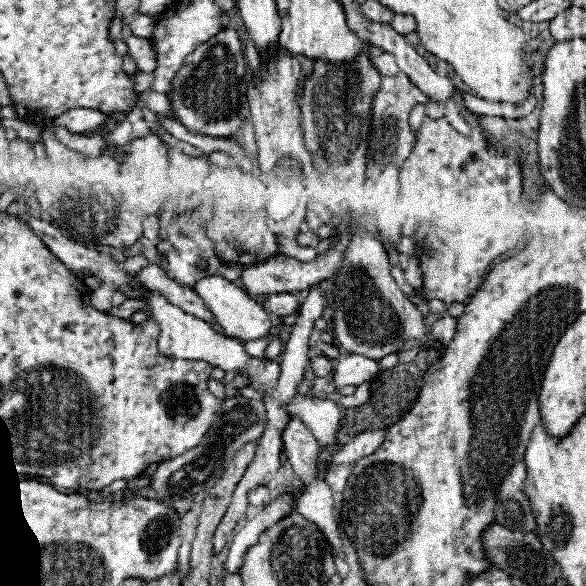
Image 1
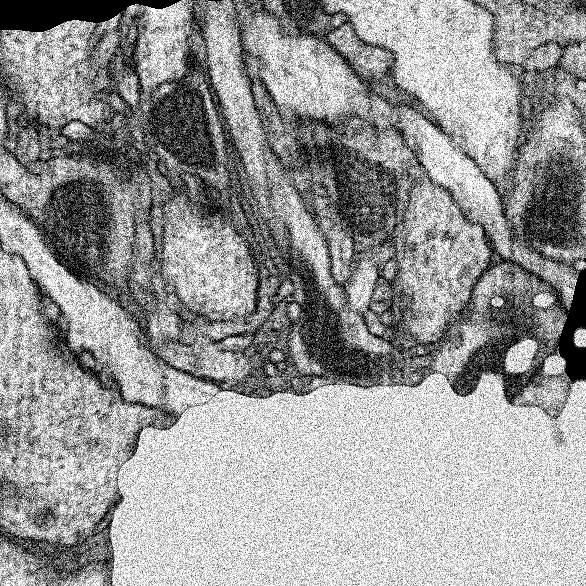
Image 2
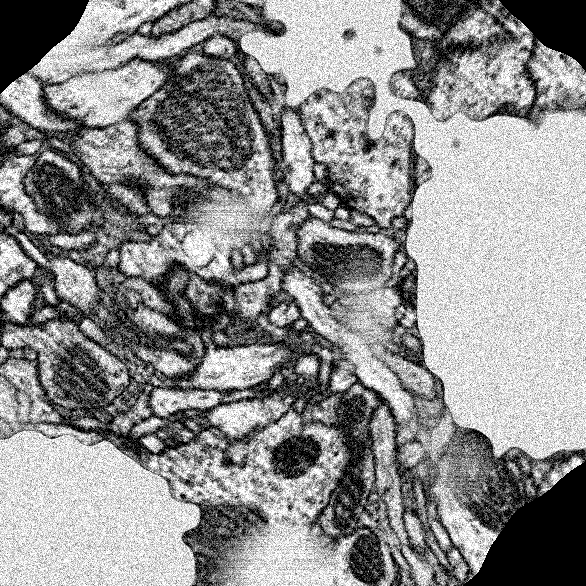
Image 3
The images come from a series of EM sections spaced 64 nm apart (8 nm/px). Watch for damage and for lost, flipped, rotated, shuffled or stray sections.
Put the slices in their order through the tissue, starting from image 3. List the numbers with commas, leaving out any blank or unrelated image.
3, 1, 2

